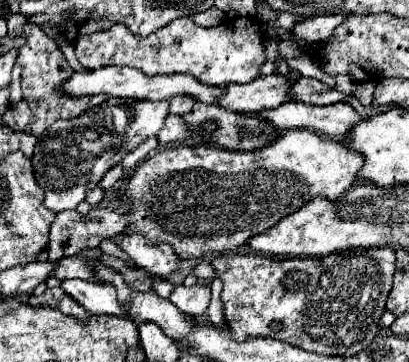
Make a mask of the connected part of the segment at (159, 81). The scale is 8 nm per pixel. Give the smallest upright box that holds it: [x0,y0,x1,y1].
[62,67,220,103]

